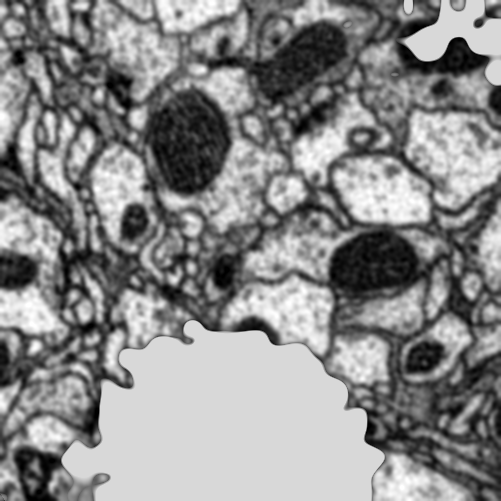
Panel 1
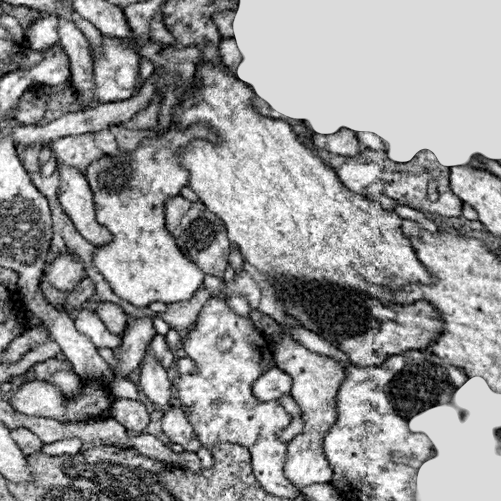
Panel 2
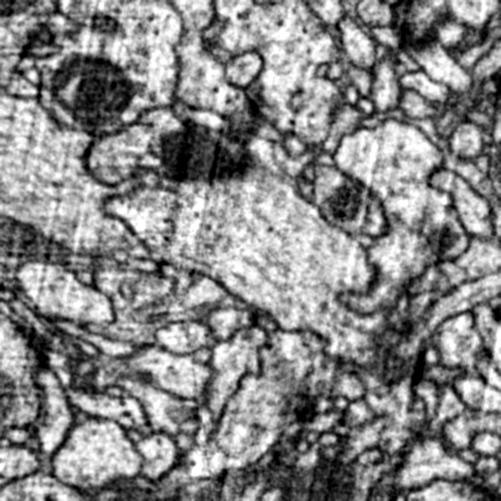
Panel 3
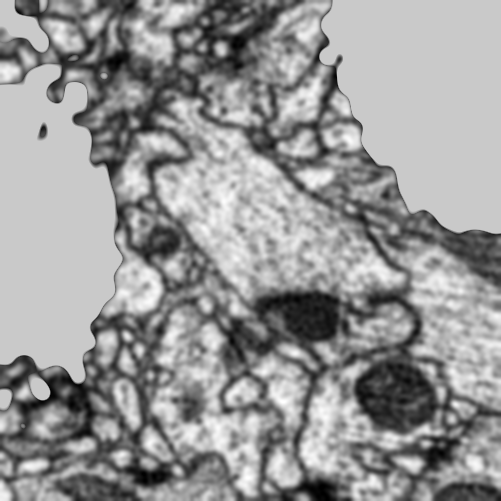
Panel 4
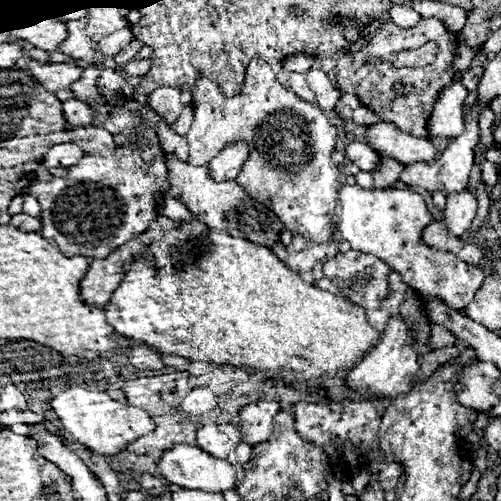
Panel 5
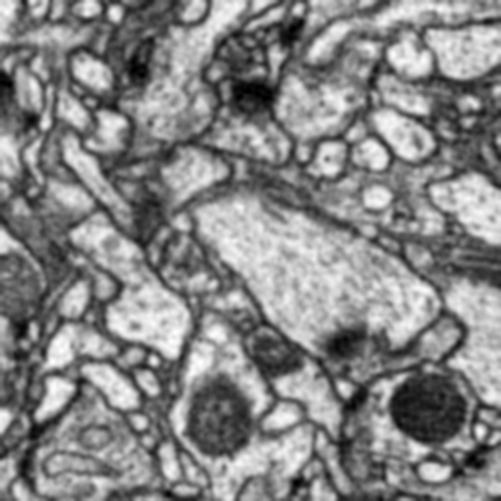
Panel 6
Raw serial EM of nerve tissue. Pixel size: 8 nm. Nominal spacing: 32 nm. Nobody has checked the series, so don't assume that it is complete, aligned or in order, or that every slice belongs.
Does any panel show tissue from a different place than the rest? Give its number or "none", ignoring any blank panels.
1

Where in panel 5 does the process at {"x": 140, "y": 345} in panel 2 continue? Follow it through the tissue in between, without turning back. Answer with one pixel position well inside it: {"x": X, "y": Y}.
{"x": 385, "y": 173}

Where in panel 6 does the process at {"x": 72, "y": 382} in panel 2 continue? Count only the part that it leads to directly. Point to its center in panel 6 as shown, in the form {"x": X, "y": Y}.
{"x": 59, "y": 390}

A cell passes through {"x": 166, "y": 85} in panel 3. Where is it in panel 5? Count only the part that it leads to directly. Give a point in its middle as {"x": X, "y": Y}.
{"x": 103, "y": 202}

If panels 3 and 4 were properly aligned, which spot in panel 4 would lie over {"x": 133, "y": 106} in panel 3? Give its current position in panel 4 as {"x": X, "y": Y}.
{"x": 357, "y": 373}

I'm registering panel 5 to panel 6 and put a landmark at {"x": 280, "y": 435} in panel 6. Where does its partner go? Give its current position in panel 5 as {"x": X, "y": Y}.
{"x": 222, "y": 145}

